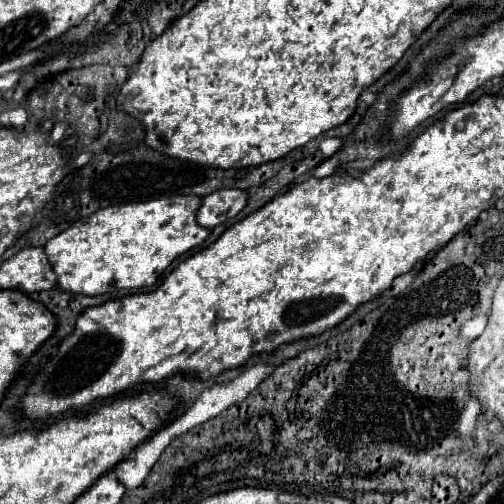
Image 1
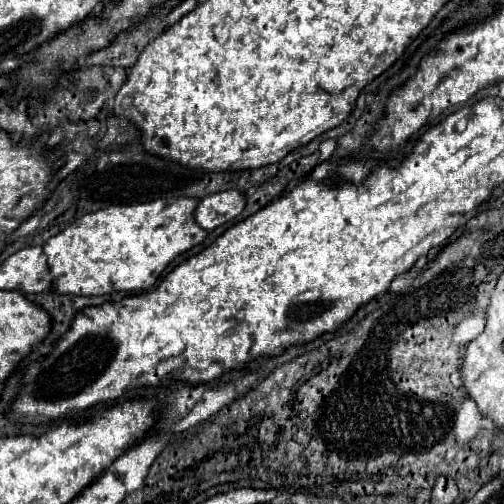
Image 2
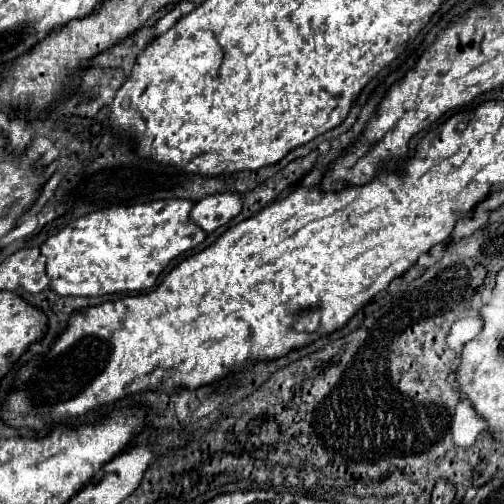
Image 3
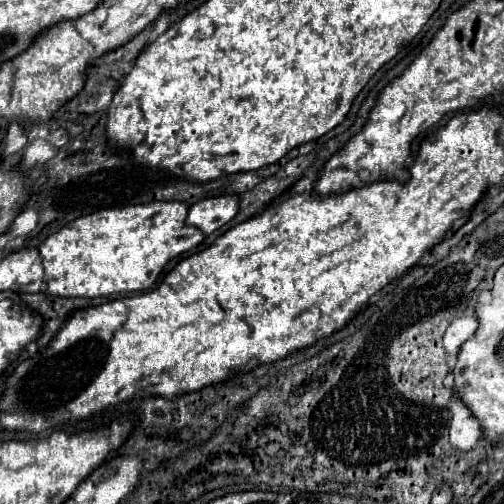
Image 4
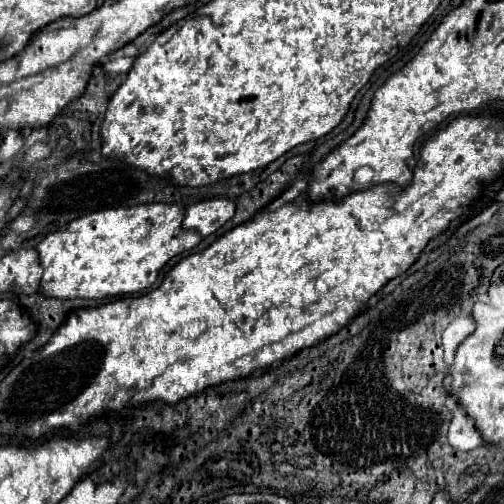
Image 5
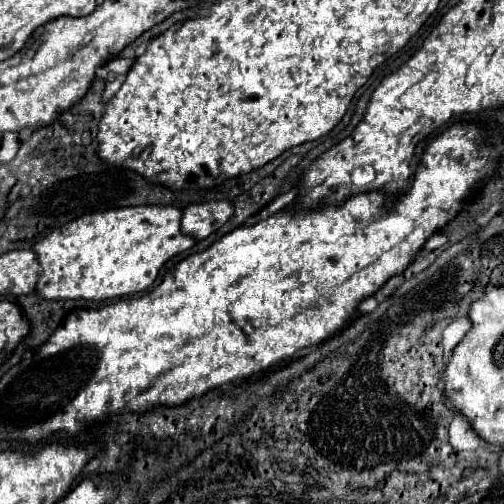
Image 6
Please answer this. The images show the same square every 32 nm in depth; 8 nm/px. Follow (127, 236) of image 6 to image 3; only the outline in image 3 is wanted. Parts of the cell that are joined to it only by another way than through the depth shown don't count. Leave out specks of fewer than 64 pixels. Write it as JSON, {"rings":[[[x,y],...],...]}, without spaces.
{"rings":[[[170,198],[110,206],[74,220],[40,248],[46,256],[50,290],[60,296],[104,296],[152,288],[170,260],[206,238],[190,220],[192,206],[192,200]]]}

